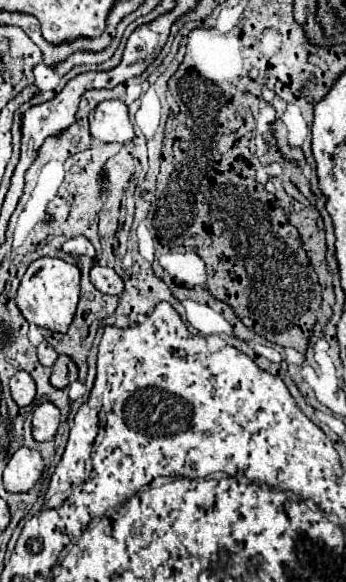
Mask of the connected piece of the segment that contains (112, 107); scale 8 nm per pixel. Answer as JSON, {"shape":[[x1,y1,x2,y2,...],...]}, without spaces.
{"shape":[[119,99,99,103,89,113,89,125,93,139,103,143,127,143,135,137,129,109,125,101]]}

